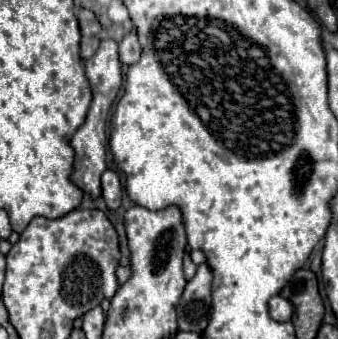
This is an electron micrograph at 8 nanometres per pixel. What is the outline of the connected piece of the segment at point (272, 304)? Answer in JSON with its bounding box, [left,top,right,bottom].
[268,295,294,321]

